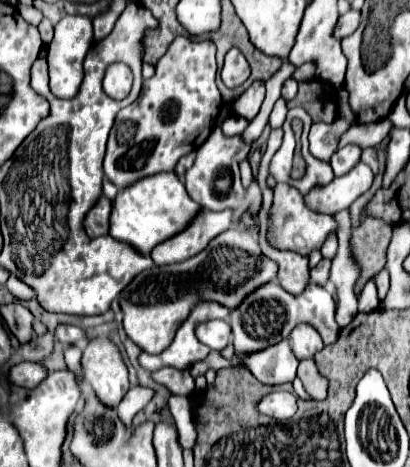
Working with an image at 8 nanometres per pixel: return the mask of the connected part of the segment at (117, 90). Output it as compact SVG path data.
M125 63L109 65L103 79L103 89L109 97L123 99L131 91L131 85L133 85L133 73Z

